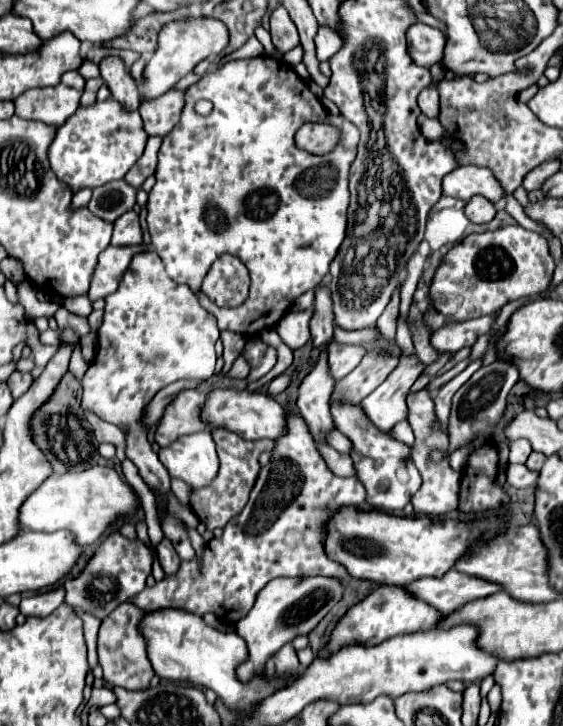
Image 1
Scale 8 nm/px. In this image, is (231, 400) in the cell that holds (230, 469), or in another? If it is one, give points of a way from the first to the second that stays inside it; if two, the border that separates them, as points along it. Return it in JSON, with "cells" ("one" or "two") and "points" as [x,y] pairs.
{"cells":"two","points":[[211,428],[226,428],[226,431],[237,433],[237,436],[241,436],[245,440],[270,439],[271,441],[276,441]]}

